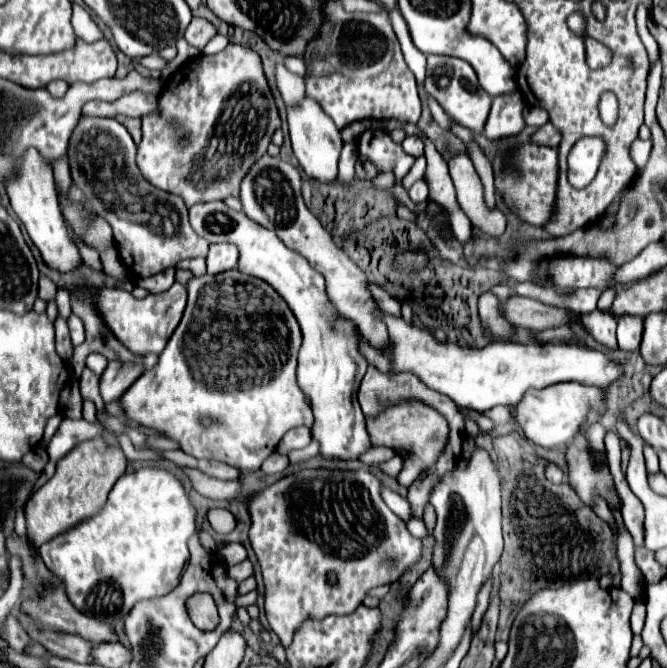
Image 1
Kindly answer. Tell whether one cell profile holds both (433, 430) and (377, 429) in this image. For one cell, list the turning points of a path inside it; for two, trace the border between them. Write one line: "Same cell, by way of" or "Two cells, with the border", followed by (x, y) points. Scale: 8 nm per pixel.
Same cell, by way of (404, 431)

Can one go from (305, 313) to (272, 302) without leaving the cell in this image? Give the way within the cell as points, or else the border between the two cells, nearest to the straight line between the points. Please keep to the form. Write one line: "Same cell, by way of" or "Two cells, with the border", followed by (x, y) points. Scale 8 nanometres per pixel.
Two cells, with the border (245, 274), (262, 279), (269, 285), (272, 285), (288, 303), (300, 325), (303, 336), (299, 352)

